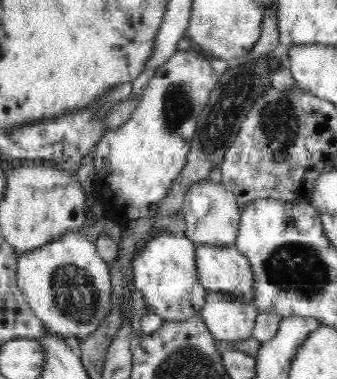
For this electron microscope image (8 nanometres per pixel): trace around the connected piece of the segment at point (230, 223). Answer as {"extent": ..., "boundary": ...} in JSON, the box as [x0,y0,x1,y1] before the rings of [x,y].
{"extent":[181,180,241,246],"boundary":[[[202,180],[188,189],[181,208],[186,220],[185,236],[197,245],[232,246],[236,243],[241,221],[241,208],[234,193],[222,183]]]}

